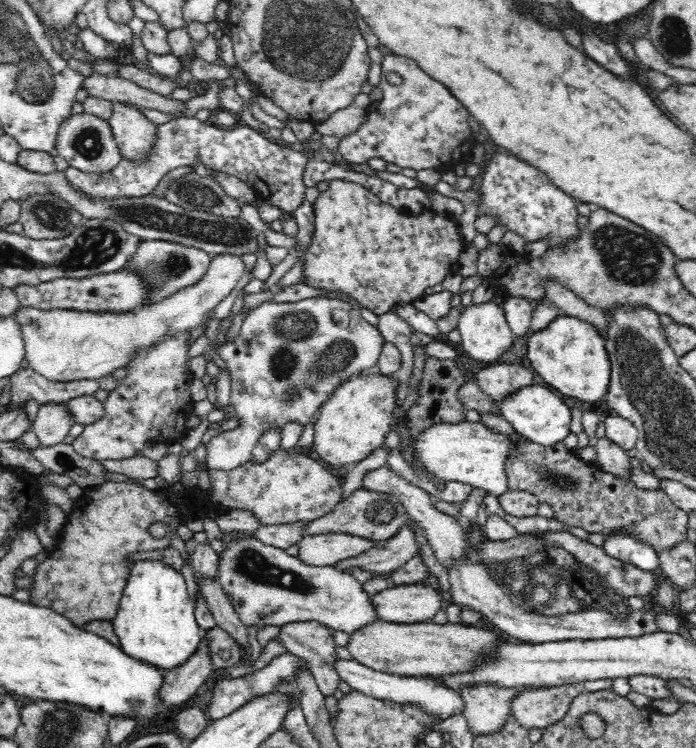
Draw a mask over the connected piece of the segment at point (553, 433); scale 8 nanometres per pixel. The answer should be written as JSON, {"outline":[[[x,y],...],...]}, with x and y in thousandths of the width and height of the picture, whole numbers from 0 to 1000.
{"outline":[[[773,512],[753,516],[733,527],[730,532],[716,537],[726,560],[739,571],[739,575],[753,586],[779,596],[793,596],[807,591],[819,576],[819,545],[796,524]]]}

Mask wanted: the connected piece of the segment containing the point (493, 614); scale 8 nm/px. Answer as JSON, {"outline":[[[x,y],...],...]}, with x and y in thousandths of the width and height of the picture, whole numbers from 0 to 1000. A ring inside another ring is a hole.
{"outline":[[[555,623],[532,628],[520,639],[523,652],[533,656],[563,660],[575,667],[588,693],[598,697],[598,702],[606,706],[609,717],[629,751],[641,758],[647,769],[647,790],[651,805],[690,818],[695,826],[701,826],[707,834],[724,842],[727,848],[751,856],[753,860],[802,858],[802,857],[855,857],[875,853],[920,852],[925,848],[944,845],[943,830],[934,816],[908,816],[899,829],[891,829],[884,821],[872,816],[849,814],[830,820],[813,820],[782,822],[756,817],[750,809],[734,802],[726,789],[714,781],[700,759],[694,754],[685,754],[674,749],[672,729],[668,714],[658,694],[651,693],[624,678],[624,667],[609,654],[592,648],[580,638],[560,628]]]}

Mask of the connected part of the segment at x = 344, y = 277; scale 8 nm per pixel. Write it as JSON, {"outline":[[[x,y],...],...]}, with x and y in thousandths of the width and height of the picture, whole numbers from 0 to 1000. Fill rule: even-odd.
{"outline":[[[477,241],[471,254],[461,257],[448,275],[453,289],[451,311],[440,334],[440,345],[437,345],[437,350],[434,350],[437,352],[437,356],[434,356],[434,370],[440,373],[440,380],[450,382],[451,385],[467,385],[468,388],[496,390],[513,401],[516,406],[520,406],[523,412],[532,413],[532,416],[542,422],[556,420],[569,408],[582,408],[603,400],[609,396],[612,385],[621,385],[622,382],[626,382],[626,380],[632,380],[638,372],[644,369],[644,365],[649,365],[657,360],[658,345],[661,345],[661,340],[664,340],[664,336],[670,329],[670,326],[664,325],[664,314],[658,307],[655,294],[651,291],[622,283],[621,281],[598,289],[583,286],[570,278],[566,278],[566,275],[549,270],[545,266],[545,262],[540,262],[533,254],[529,254],[529,251],[513,246],[511,243]]]}

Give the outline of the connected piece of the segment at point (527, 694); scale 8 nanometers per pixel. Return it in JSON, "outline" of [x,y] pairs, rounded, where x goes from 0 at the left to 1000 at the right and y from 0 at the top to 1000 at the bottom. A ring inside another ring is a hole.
{"outline":[[[825,916],[763,920],[741,928],[733,936],[733,952],[751,972],[782,975],[810,960],[810,955],[816,952],[816,947],[828,930],[830,930],[830,922]]]}

